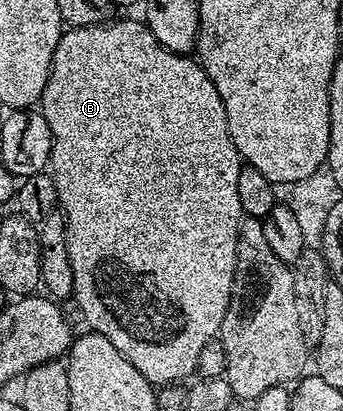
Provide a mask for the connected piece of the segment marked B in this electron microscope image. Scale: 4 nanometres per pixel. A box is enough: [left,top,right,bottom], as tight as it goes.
[39,19,243,387]

